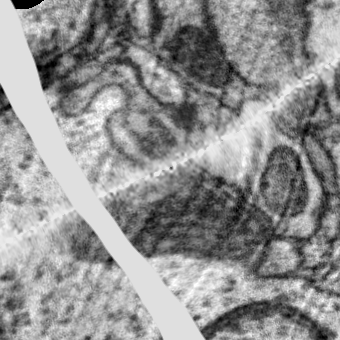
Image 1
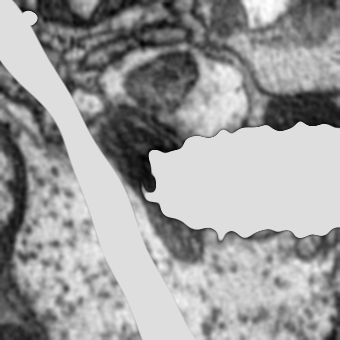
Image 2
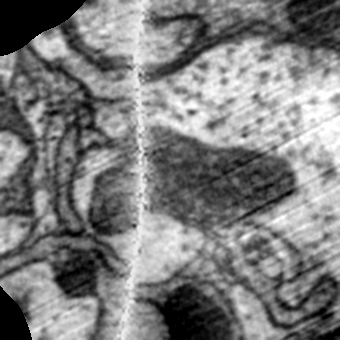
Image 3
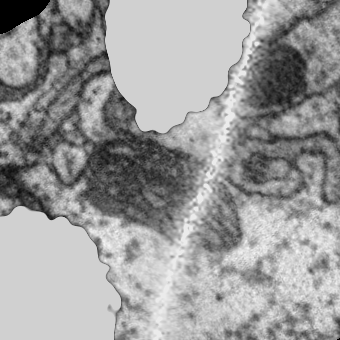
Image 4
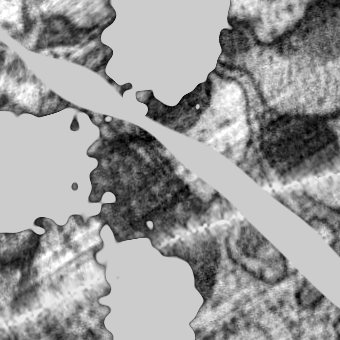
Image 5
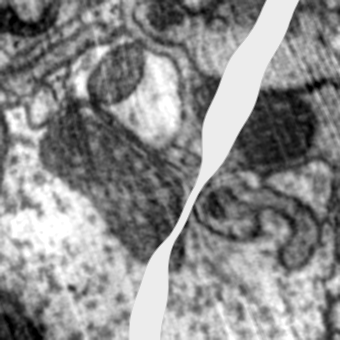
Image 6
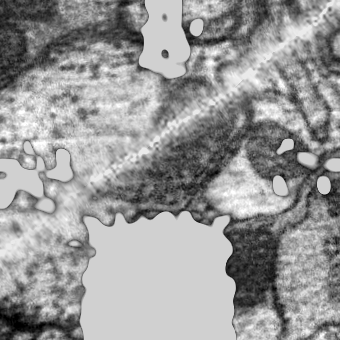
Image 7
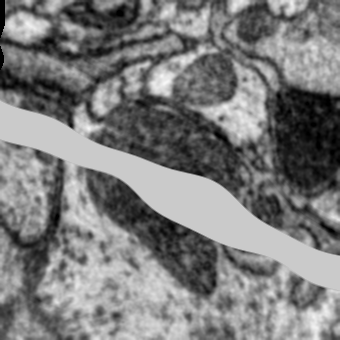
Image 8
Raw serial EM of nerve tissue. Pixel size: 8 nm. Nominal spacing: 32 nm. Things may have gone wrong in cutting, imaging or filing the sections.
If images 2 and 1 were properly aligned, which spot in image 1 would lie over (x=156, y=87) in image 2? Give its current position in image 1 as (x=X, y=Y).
(x=281, y=187)

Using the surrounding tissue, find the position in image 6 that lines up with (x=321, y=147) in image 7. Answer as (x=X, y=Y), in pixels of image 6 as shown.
(x=118, y=32)

